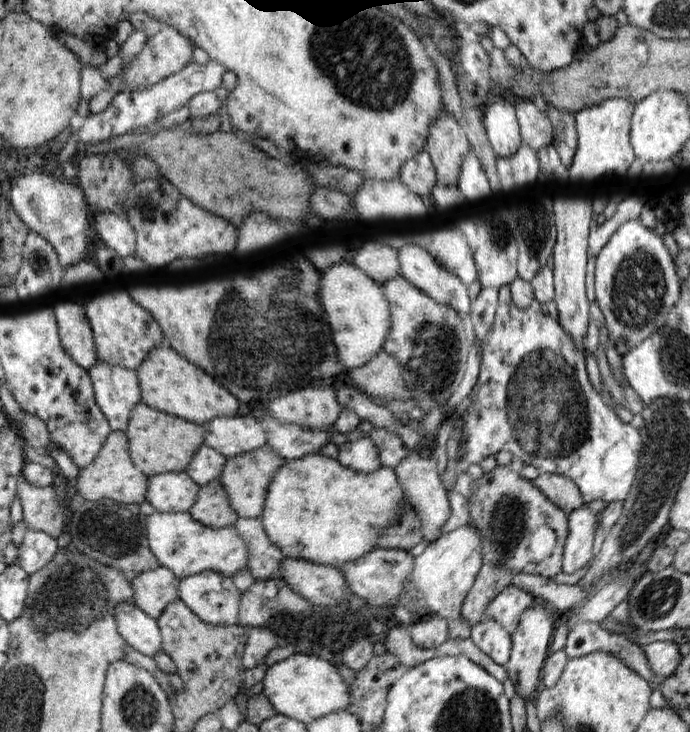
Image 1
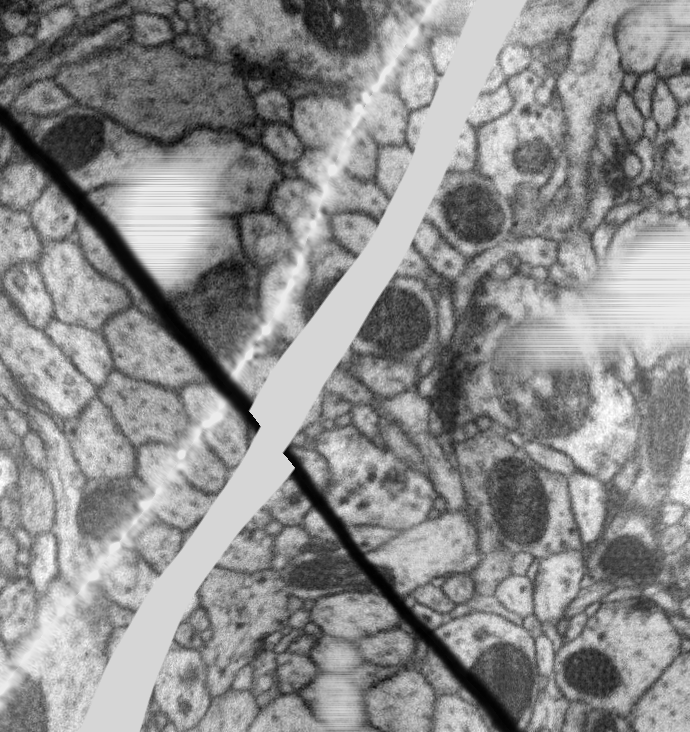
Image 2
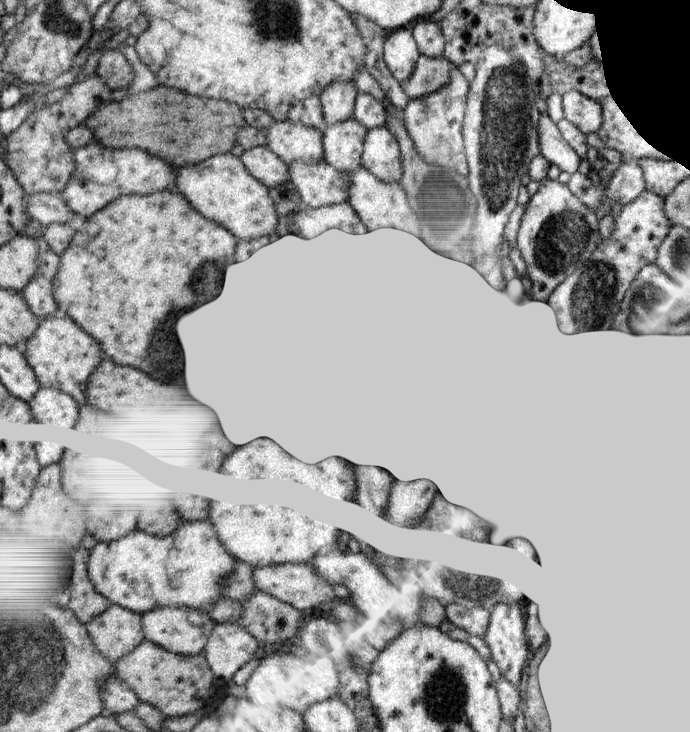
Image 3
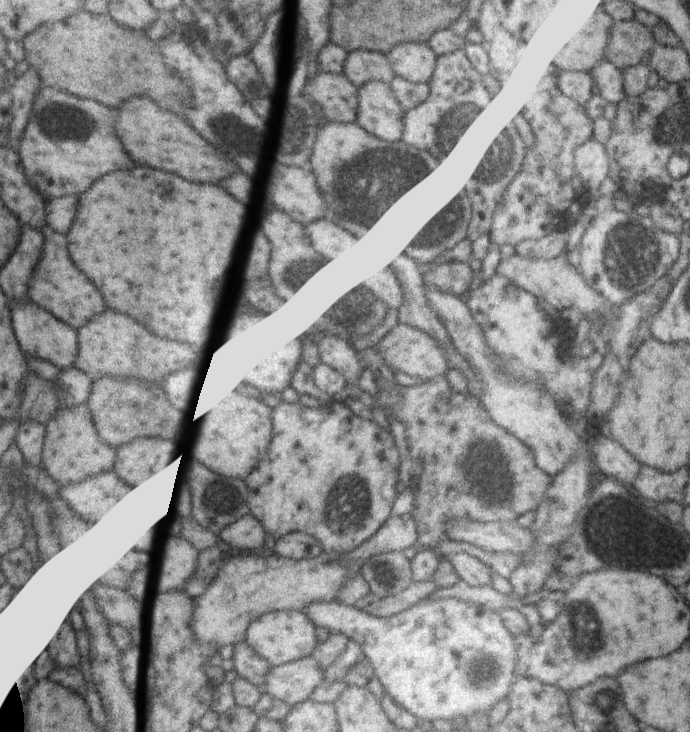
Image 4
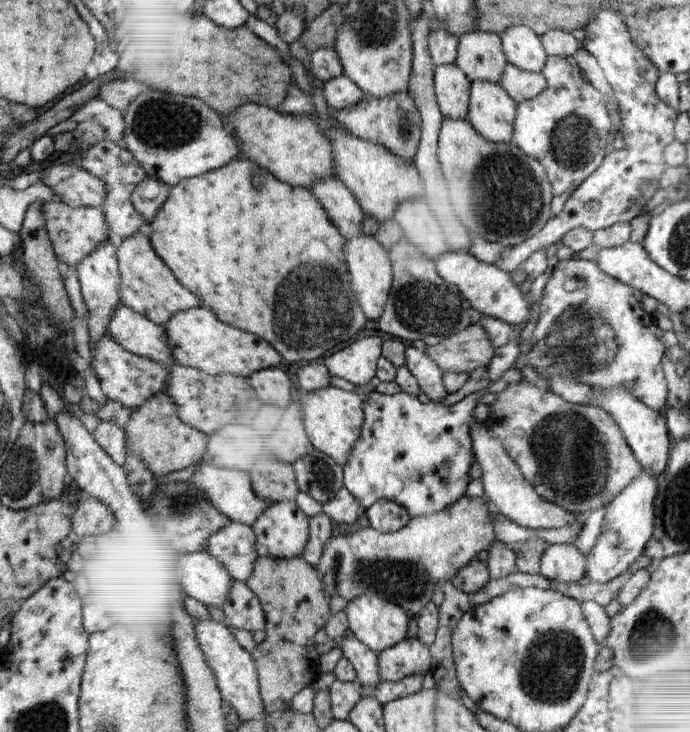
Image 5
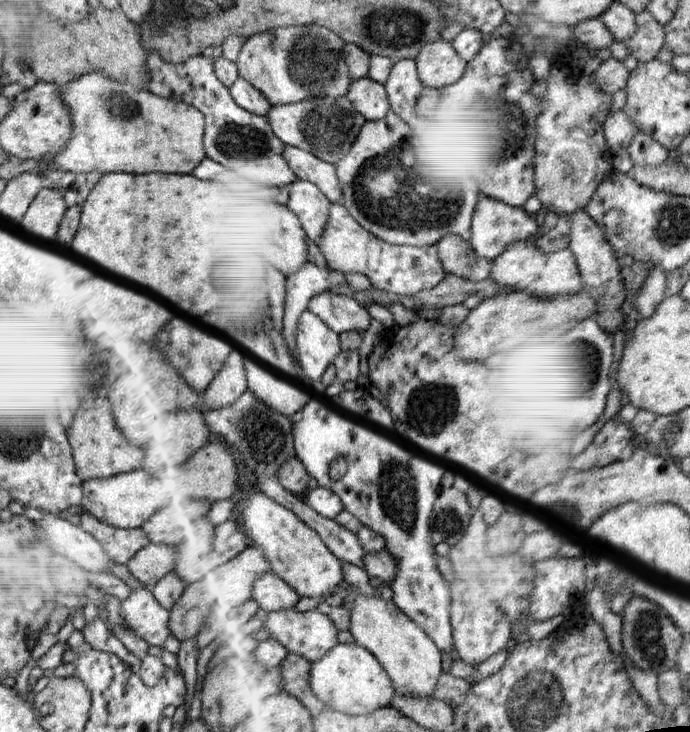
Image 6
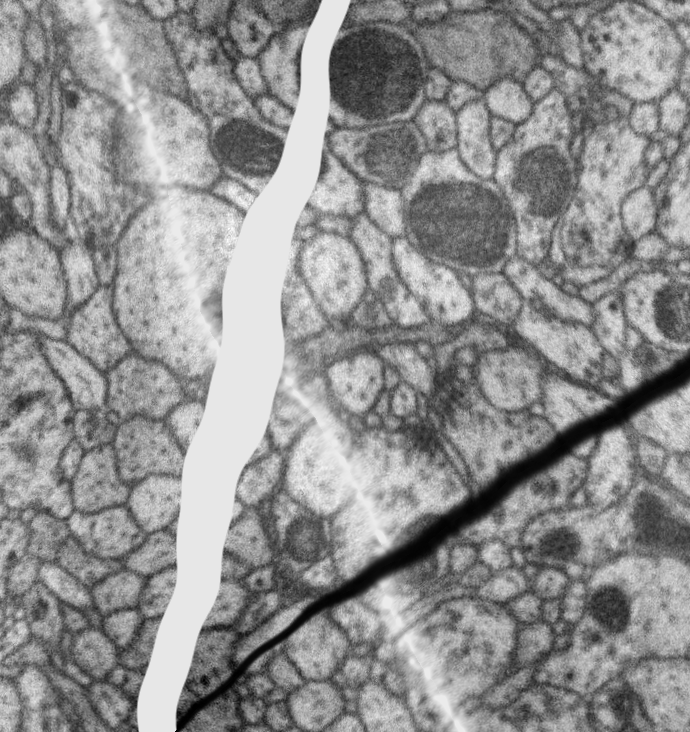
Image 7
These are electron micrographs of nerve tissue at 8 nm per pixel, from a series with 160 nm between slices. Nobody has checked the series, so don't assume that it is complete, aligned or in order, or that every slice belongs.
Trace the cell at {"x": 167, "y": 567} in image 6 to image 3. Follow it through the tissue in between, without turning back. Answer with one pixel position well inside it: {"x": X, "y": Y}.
{"x": 117, "y": 632}

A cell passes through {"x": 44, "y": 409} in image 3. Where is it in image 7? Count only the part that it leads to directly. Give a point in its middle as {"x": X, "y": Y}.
{"x": 90, "y": 388}

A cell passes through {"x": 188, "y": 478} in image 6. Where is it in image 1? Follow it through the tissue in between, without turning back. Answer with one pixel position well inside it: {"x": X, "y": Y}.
{"x": 247, "y": 479}

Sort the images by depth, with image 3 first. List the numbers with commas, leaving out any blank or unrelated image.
3, 1, 2, 5, 4, 7, 6

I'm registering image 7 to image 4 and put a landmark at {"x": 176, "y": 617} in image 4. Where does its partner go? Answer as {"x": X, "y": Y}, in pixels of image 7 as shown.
{"x": 232, "y": 653}

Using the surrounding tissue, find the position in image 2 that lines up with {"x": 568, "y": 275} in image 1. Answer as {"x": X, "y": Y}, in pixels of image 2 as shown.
{"x": 567, "y": 249}

